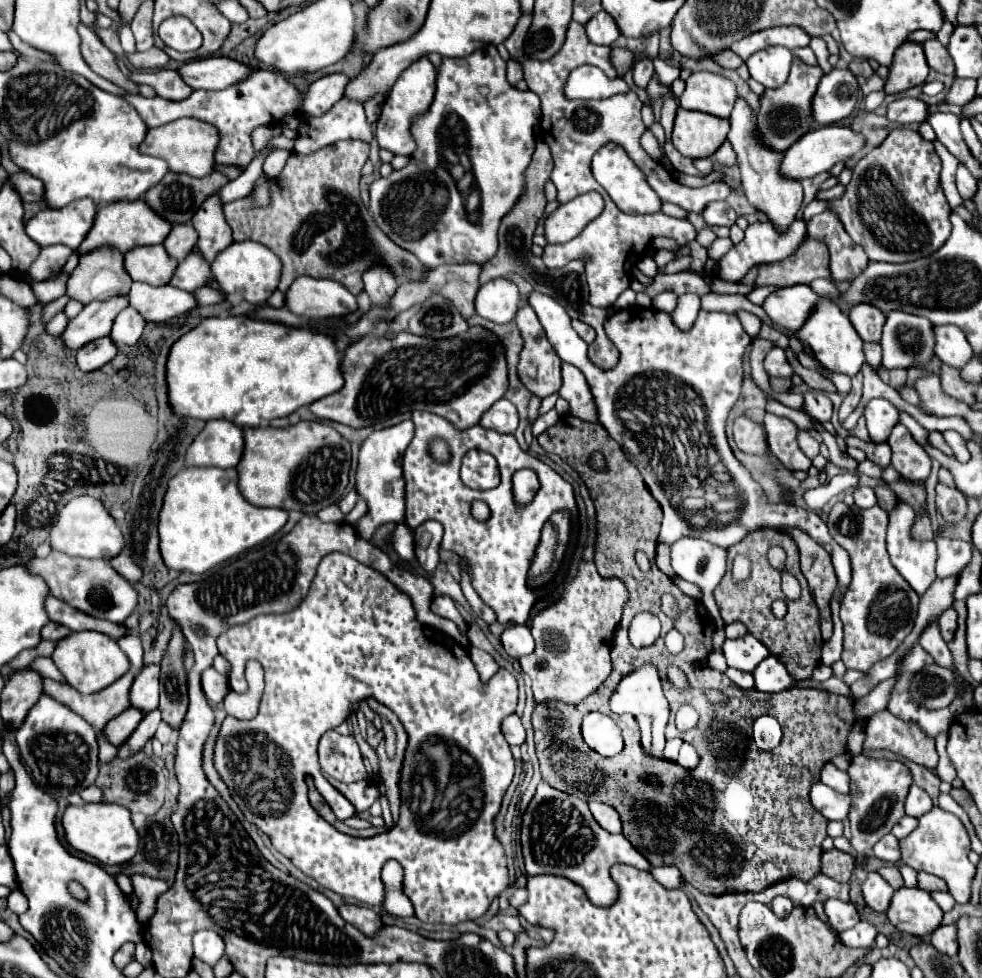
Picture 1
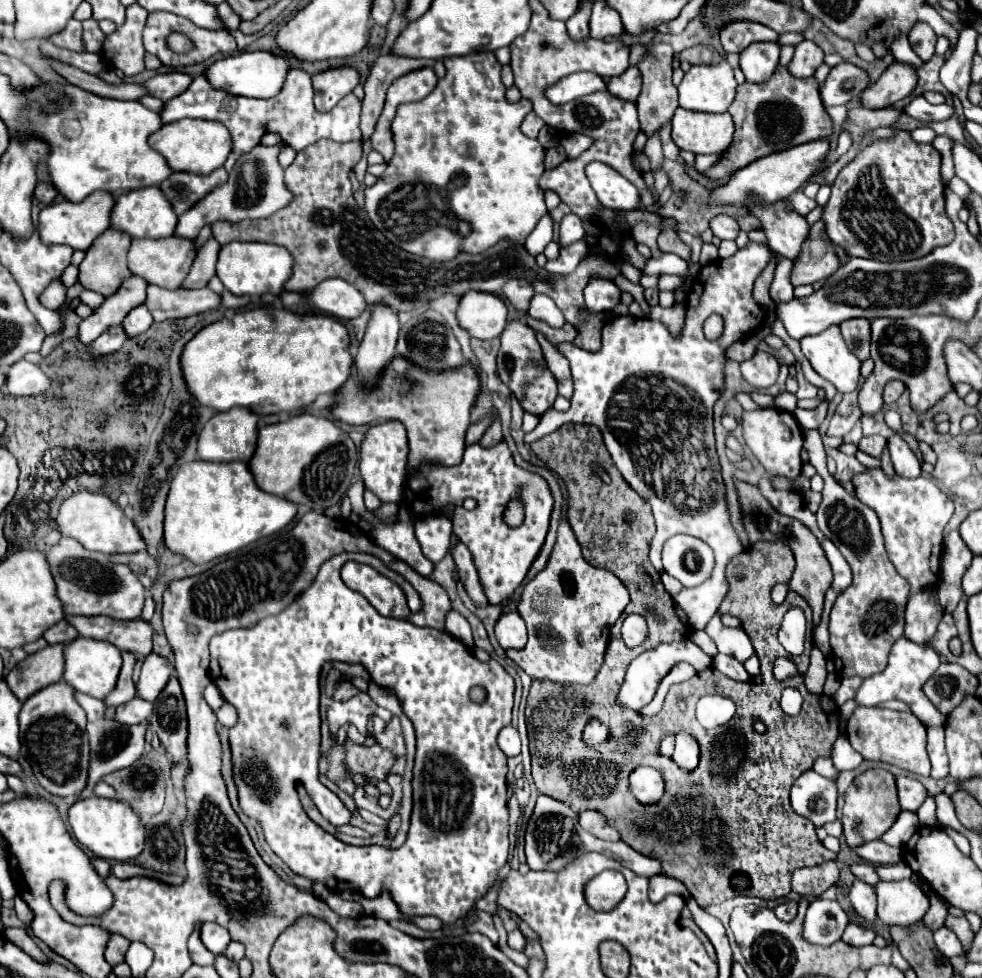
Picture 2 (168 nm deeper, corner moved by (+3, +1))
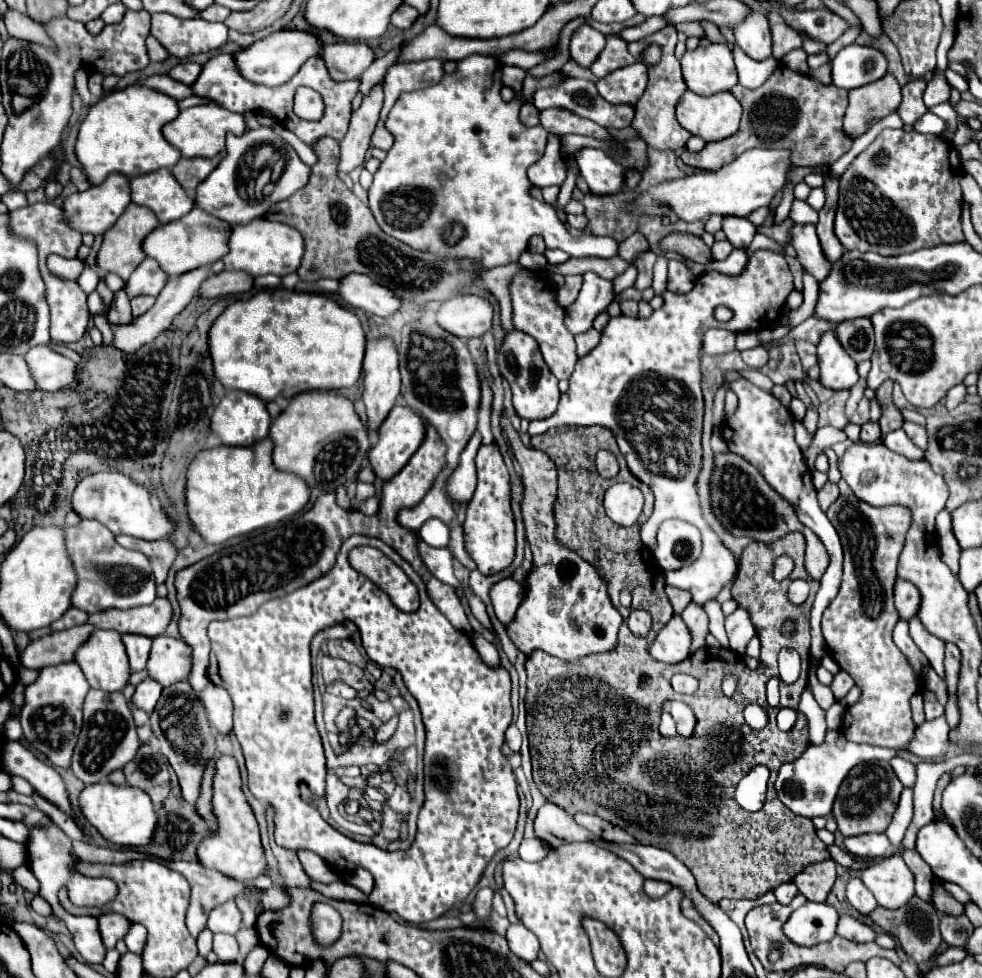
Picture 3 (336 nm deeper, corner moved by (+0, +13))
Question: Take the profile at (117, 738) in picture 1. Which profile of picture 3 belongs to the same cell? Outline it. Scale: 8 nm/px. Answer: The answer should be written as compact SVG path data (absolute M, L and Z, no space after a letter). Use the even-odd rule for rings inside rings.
M145 679L145 681L141 681L139 685L137 685L137 689L135 689L135 695L133 695L133 705L137 707L137 709L143 709L145 713L151 713L153 711L153 707L155 707L155 703L157 703L157 699L159 699L159 695L161 695L161 685L159 683L155 683L153 679Z

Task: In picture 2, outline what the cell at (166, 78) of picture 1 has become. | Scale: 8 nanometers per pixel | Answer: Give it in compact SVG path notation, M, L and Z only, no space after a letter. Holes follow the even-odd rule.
M166 73L166 75L154 75L150 81L146 81L146 89L150 91L150 95L168 101L184 93L190 87L190 83L192 77L186 73Z

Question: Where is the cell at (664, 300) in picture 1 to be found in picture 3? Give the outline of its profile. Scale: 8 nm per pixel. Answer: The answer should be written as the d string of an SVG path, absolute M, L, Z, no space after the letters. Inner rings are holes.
M661 255L655 263L655 273L653 273L653 289L657 295L667 291L667 259Z

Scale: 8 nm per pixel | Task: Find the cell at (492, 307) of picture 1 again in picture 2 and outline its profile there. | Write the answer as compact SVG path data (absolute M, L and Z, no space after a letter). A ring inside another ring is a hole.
M468 291L458 305L456 319L462 329L468 331L470 337L476 339L494 339L506 327L506 303L490 293Z

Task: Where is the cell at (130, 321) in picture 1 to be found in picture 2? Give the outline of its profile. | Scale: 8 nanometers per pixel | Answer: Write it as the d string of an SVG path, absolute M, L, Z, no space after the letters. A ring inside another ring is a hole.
M140 305L140 307L134 307L122 321L124 325L124 331L128 337L134 337L134 335L140 335L144 333L150 325L152 325L152 315L148 311L146 305Z

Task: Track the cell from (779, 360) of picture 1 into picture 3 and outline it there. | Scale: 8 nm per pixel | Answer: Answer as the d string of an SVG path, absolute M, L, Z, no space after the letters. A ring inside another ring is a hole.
M759 345L755 349L749 349L749 351L741 351L741 357L751 369L761 369L769 361L769 353L763 345Z

